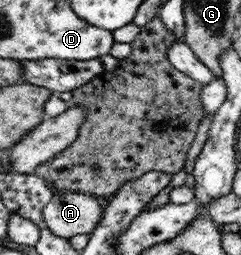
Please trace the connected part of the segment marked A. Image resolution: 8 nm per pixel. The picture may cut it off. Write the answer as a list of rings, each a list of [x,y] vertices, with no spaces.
[[[55,192],[42,215],[53,235],[69,239],[93,232],[103,219],[103,208],[93,195]]]

